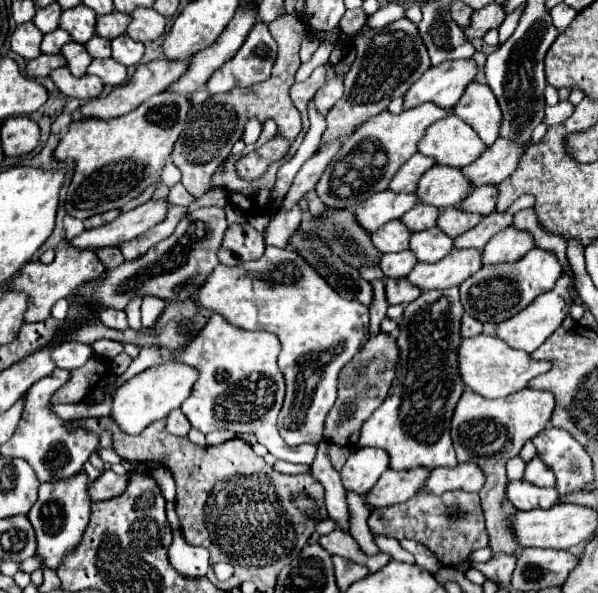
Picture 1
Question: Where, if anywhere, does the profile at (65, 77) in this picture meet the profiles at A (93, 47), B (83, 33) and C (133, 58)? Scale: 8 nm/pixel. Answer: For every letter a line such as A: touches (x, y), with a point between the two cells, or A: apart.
A: apart
B: apart
C: apart

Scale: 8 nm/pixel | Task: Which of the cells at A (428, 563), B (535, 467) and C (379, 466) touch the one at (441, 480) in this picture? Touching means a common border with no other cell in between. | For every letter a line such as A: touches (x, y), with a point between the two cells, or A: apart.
A: apart
B: apart
C: apart

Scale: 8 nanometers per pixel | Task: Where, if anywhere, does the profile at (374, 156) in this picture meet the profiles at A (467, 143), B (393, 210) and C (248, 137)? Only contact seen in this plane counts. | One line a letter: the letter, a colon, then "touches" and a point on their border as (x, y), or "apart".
A: touches (428, 128)
B: touches (368, 197)
C: apart

